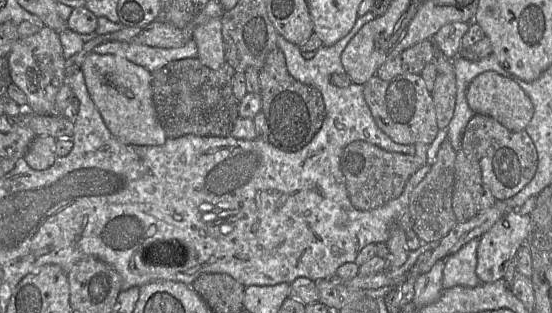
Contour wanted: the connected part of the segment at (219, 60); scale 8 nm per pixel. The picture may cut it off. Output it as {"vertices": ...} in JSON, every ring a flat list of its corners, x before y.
{"vertices":[[211,18,197,25,193,40,198,47,198,58,205,66,219,69,226,62,221,18]]}

